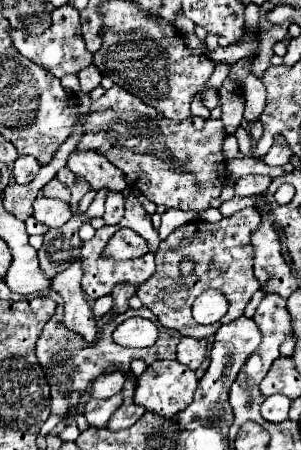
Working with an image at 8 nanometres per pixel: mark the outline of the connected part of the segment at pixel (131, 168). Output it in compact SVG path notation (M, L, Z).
M114 84L110 90L104 92L104 96L92 102L88 120L84 124L84 136L78 148L94 148L96 152L102 152L114 166L118 166L126 174L128 184L140 190L132 190L130 194L136 196L136 200L144 206L148 214L156 212L156 204L162 204L166 208L178 208L184 212L204 212L210 208L210 200L220 196L226 182L226 160L222 154L224 136L226 132L222 128L222 120L208 118L202 130L196 130L192 126L192 120L182 120L174 124L174 120L158 114L156 108L146 106L134 94Z

